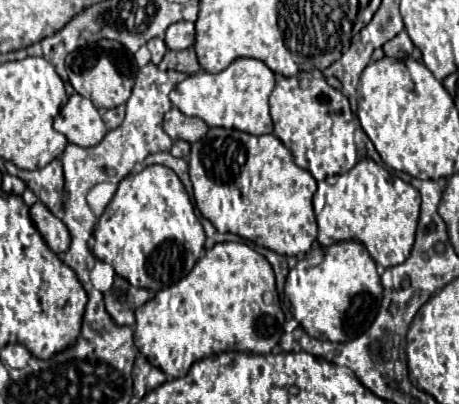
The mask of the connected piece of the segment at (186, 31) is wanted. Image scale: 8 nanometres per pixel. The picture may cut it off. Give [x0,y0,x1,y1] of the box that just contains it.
[164,21,194,51]

